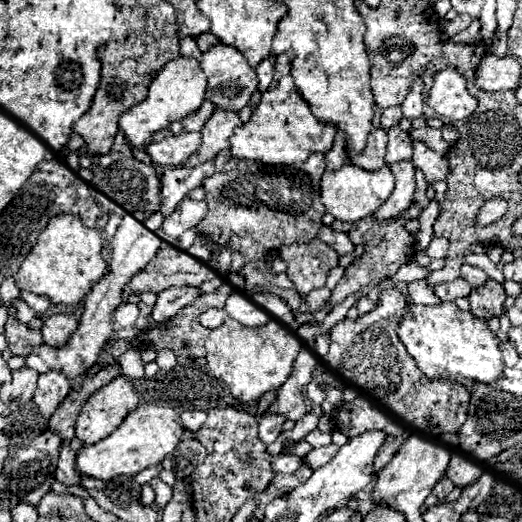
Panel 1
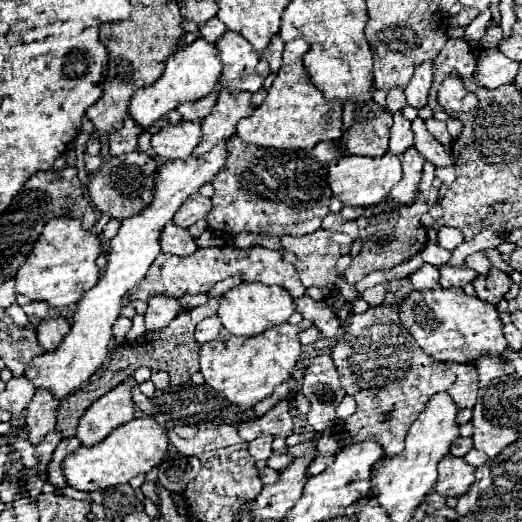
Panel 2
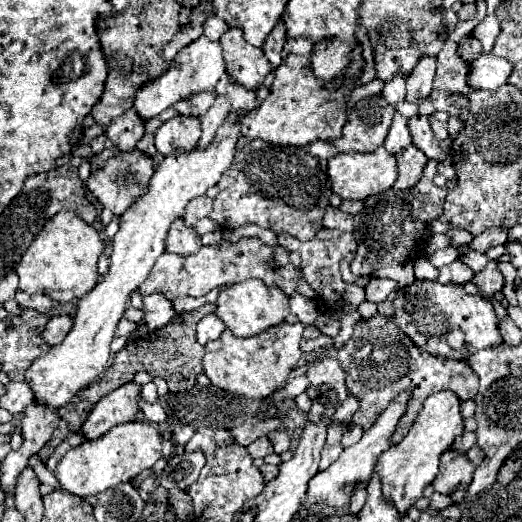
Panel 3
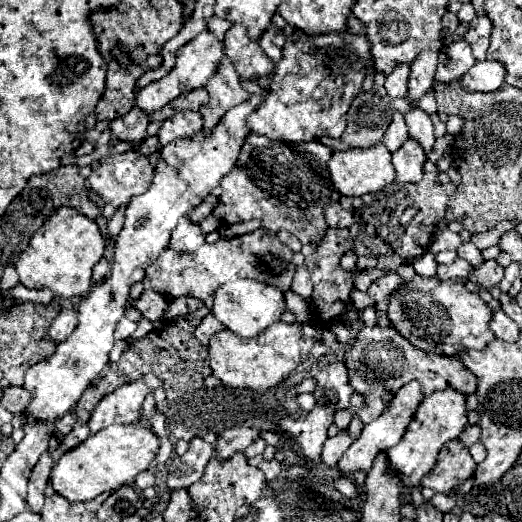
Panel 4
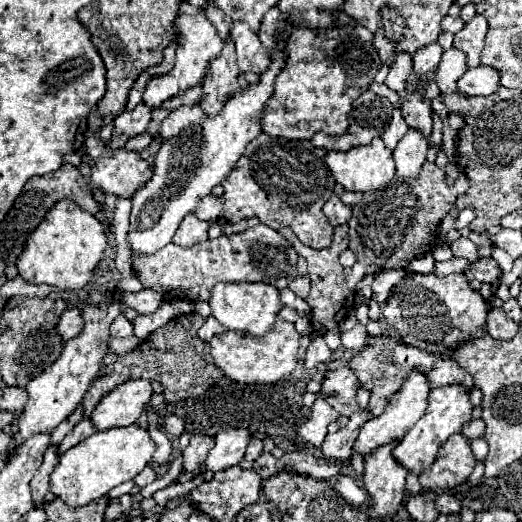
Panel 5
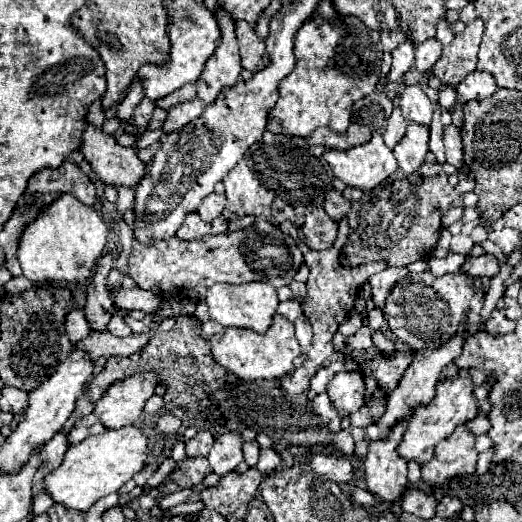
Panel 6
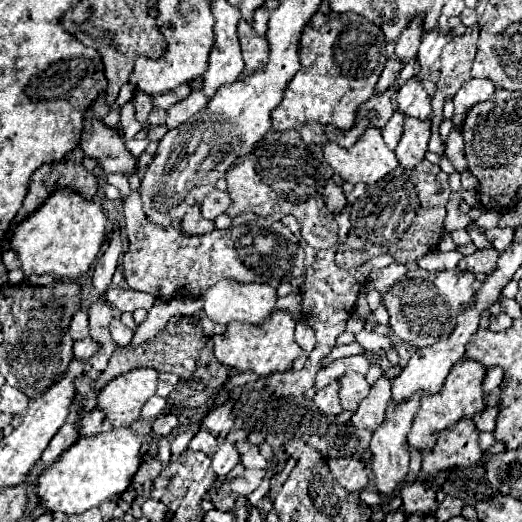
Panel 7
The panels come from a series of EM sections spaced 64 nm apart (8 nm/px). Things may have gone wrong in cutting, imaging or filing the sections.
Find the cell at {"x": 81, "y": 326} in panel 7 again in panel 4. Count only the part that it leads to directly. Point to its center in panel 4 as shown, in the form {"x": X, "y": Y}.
{"x": 66, "y": 323}

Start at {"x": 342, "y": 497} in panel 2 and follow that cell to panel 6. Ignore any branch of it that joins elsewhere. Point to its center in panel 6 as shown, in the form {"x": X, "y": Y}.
{"x": 418, "y": 387}

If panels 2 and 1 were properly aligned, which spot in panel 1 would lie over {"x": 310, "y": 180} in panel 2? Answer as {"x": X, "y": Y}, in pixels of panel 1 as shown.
{"x": 303, "y": 189}

